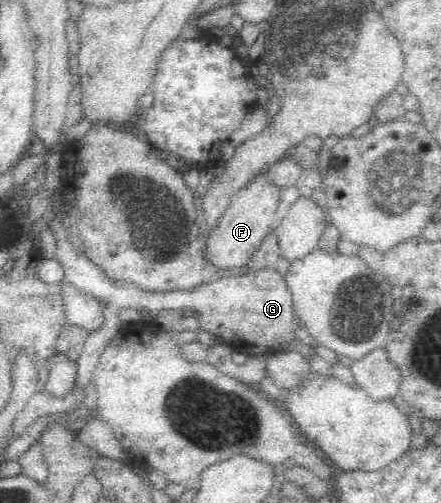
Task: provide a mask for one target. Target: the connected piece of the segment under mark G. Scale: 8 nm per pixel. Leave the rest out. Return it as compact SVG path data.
M57 209L55 219L48 225L57 239L55 259L65 266L65 278L72 287L81 293L89 294L99 300L105 307L106 323L89 334L83 351L78 357L80 365L79 381L76 387L85 387L89 383L111 341L121 328L119 311L137 309L149 313L173 313L184 316L191 315L197 321L198 329L213 335L234 351L242 352L250 357L267 359L279 353L291 353L303 349L299 333L307 331L305 320L297 313L295 292L287 283L285 275L277 267L255 268L253 273L243 275L227 275L210 281L203 281L197 287L173 289L173 291L151 291L123 280L114 280L105 274L99 266L91 263L86 257L79 255L68 243L62 227L62 210Z

